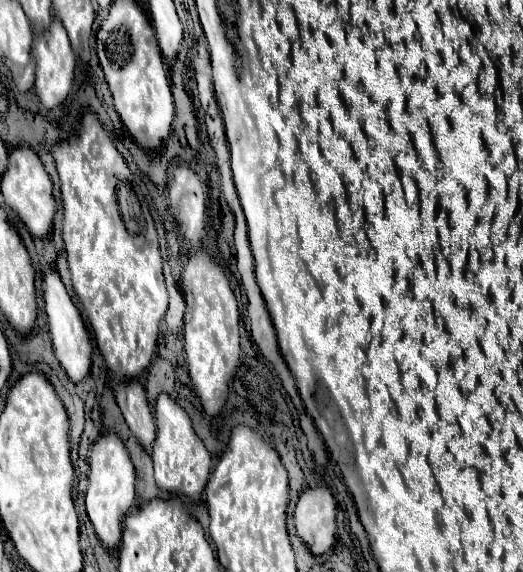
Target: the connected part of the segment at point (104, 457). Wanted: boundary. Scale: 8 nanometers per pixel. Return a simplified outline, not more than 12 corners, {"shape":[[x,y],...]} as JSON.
{"shape":[[111,432],[89,452],[87,516],[101,544],[121,544],[135,468]]}

